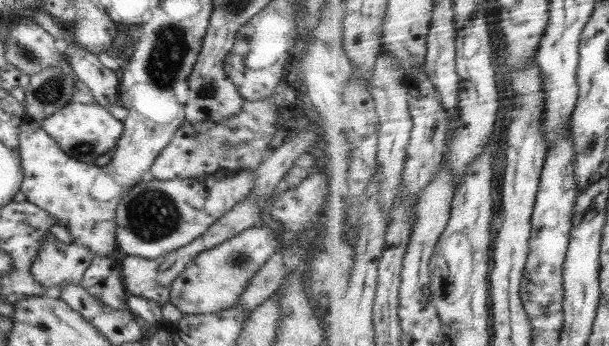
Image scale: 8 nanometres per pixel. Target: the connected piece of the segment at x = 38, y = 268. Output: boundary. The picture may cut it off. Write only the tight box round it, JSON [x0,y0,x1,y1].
[30,236,94,289]

